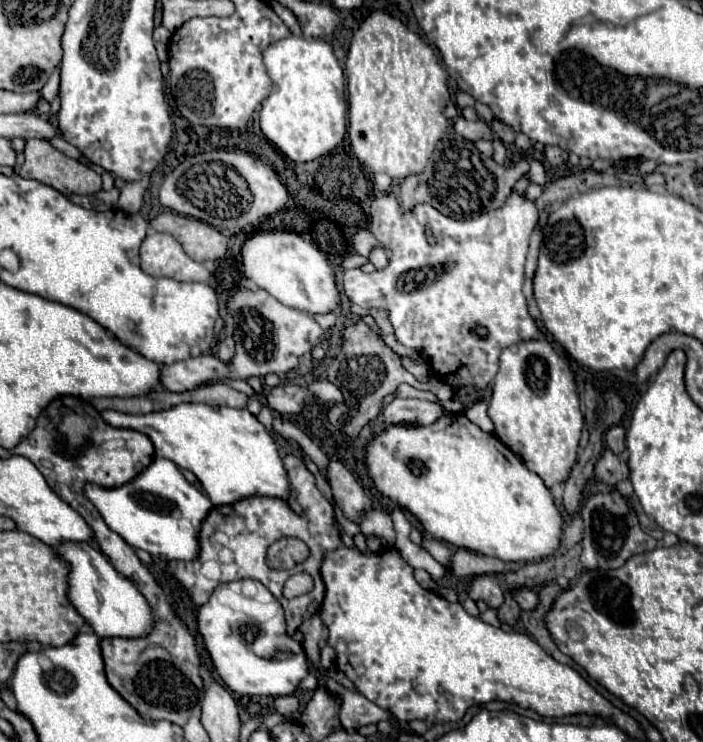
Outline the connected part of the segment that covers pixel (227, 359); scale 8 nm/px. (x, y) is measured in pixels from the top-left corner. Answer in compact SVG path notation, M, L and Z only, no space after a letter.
M226 338L226 340L220 342L220 346L218 346L218 358L224 364L232 362L232 358L234 358L234 340L232 338Z

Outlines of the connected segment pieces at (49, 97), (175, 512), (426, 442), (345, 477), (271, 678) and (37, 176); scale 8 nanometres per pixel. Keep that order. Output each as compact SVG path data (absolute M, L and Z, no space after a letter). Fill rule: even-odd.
M56 68L56 72L50 76L48 84L42 88L42 96L44 96L46 102L52 102L52 100L56 98L56 94L58 94L58 84L60 84L60 74L58 74L58 68Z
M154 458L134 480L116 488L88 482L84 496L94 504L112 532L122 536L130 546L142 548L160 560L194 560L198 556L196 536L200 520L214 508L208 496L188 484L178 466L166 458Z
M444 414L430 426L384 426L366 444L364 466L374 488L382 496L390 498L398 508L408 510L436 540L456 548L466 548L506 562L538 562L548 558L560 544L562 518L540 476L530 472L494 434L482 432L464 414ZM414 460L418 462L416 468L412 466Z
M330 460L326 472L328 472L328 484L332 488L336 504L342 508L346 518L350 518L358 524L360 512L372 506L370 498L364 494L362 486L354 480L354 476L346 470L346 466L342 462Z
M250 578L248 584L252 584L252 594L244 590L246 582L240 580L220 584L210 600L196 610L198 632L214 670L232 692L240 696L292 694L308 674L304 648L286 634L284 610L268 588Z
M26 140L26 150L24 150L24 166L20 168L20 176L28 176L28 178L34 178L34 180L40 180L52 188L56 188L58 192L70 196L70 194L94 194L98 190L102 190L102 182L100 182L100 176L90 170L86 164L74 160L74 158L68 158L64 156L62 152L54 150L46 140Z

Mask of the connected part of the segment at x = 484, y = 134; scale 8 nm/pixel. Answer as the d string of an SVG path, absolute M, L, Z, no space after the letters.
M458 116L456 122L454 122L454 130L456 130L460 136L464 136L466 140L480 140L480 138L490 140L490 138L492 138L492 130L490 130L490 126L488 126L484 120L470 122L470 120Z

